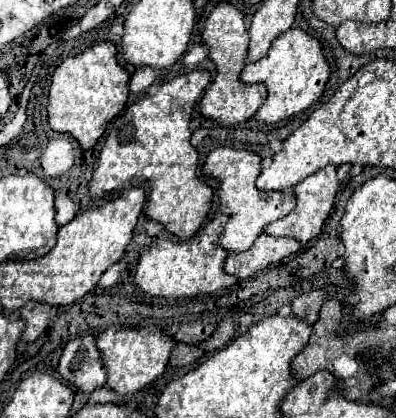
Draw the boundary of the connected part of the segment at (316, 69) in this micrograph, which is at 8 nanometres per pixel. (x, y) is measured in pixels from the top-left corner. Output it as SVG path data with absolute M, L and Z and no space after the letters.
M290 28L288 32L280 34L272 42L264 58L246 64L242 70L244 82L264 82L268 88L268 98L254 116L258 122L266 124L290 118L312 106L322 96L328 78L330 78L330 64L324 58L322 42L314 34L302 28Z

